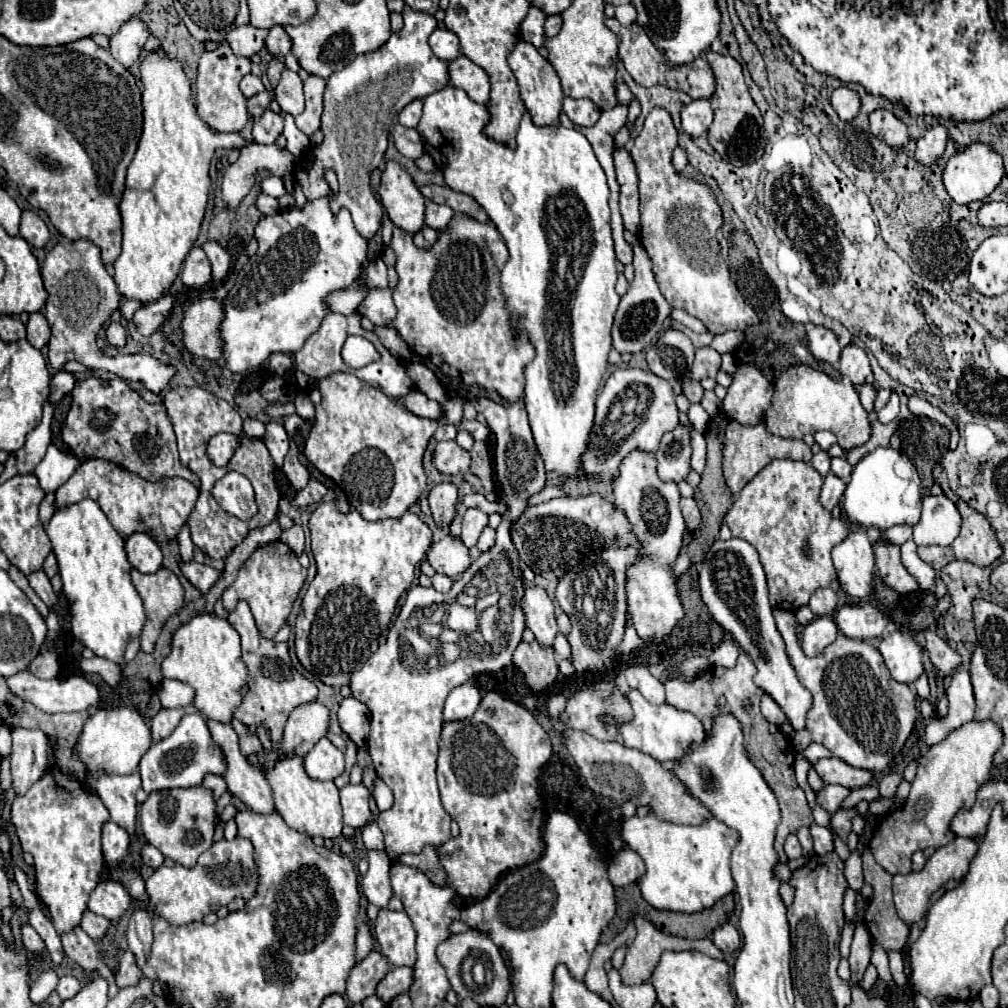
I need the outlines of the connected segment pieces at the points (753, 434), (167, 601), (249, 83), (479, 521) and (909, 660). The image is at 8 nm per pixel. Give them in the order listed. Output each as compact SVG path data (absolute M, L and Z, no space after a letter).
M730 421L724 433L724 449L722 449L722 471L724 471L724 481L732 495L738 495L744 485L758 473L762 471L772 459L792 459L792 461L804 461L808 463L812 459L812 451L804 441L796 439L782 439L772 433L768 433L764 423L758 423L754 427L740 425L736 421Z
M164 567L152 575L144 575L132 569L132 583L140 593L146 609L146 625L140 635L140 647L144 653L152 653L164 623L182 609L184 589L178 577Z
M248 73L248 75L244 75L242 81L240 81L240 91L242 91L246 97L252 97L252 95L256 95L256 93L262 93L262 91L264 91L264 85L262 85L260 77Z
M468 509L462 517L462 533L460 533L460 539L462 543L472 549L476 547L476 541L480 537L480 533L484 531L484 527L488 525L488 515L480 509Z
M894 631L882 639L878 651L890 671L890 677L898 683L912 685L922 673L922 651L918 643L906 631Z

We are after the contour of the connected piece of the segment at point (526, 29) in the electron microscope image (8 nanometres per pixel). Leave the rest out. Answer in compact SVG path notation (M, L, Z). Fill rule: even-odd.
M530 7L526 19L522 21L520 25L520 37L526 41L526 43L532 43L536 49L544 45L544 19L546 15L536 9L536 7Z

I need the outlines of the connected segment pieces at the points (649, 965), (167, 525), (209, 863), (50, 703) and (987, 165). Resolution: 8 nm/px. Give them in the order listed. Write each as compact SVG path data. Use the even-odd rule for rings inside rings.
M634 917L634 925L636 925L636 939L634 943L628 947L628 953L626 953L626 961L620 969L620 977L622 977L622 983L624 985L636 985L636 983L644 983L650 979L654 967L658 965L660 961L660 953L664 951L700 951L704 955L710 955L714 959L724 959L722 957L722 951L714 947L714 943L710 939L682 939L682 937L674 937L674 935L664 935L660 933L650 921L642 919L642 917Z
M88 459L84 461L74 475L56 489L54 503L56 509L70 507L82 499L92 499L100 505L108 521L114 525L114 529L126 539L128 535L134 535L136 531L152 535L152 539L162 545L176 541L176 535L180 533L182 525L186 525L190 511L196 505L198 489L188 483L182 477L172 479L160 479L160 481L146 481L140 475L126 471L118 467L112 461L104 459Z
M236 837L232 841L218 841L198 859L198 865L188 869L182 865L158 867L154 875L146 881L146 891L154 905L154 911L166 917L172 925L186 925L192 921L202 921L204 915L216 913L222 905L232 899L252 899L258 889L258 871L252 855L252 843L248 839Z
M22 671L12 675L10 679L6 679L8 689L18 695L20 699L34 703L38 709L46 711L46 713L64 713L64 711L84 711L88 707L96 707L98 705L98 689L86 681L82 675L72 675L66 681L60 679L38 679L34 677L30 671Z
M972 143L970 147L964 149L964 153L956 153L948 161L944 169L944 187L952 197L952 201L956 201L958 205L968 205L972 201L986 199L996 189L1002 177L1004 177L1002 157L984 143Z

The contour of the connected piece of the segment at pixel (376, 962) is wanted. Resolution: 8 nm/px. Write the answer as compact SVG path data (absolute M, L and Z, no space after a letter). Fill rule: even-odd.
M372 951L362 963L354 965L348 977L348 999L352 1003L362 1003L366 997L376 993L380 979L388 973L390 963L382 953Z

